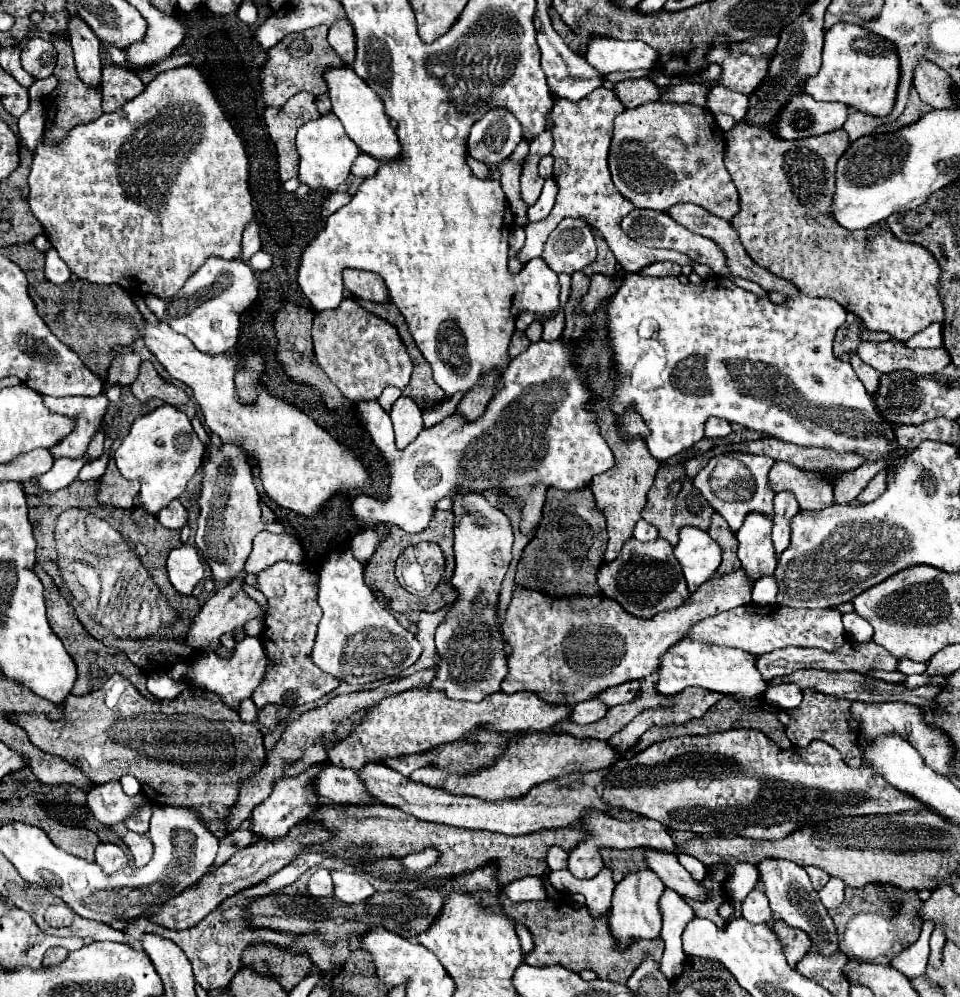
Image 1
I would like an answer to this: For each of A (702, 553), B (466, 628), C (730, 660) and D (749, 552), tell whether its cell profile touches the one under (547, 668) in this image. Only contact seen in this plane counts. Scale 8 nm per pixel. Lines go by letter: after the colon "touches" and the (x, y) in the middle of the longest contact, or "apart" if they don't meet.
A: touches (705, 582)
B: touches (506, 672)
C: touches (666, 651)
D: touches (748, 574)

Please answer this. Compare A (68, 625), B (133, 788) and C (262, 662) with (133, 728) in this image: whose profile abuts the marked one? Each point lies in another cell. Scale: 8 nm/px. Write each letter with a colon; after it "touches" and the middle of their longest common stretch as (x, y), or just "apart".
A: touches (126, 680)
B: touches (135, 777)
C: touches (215, 695)

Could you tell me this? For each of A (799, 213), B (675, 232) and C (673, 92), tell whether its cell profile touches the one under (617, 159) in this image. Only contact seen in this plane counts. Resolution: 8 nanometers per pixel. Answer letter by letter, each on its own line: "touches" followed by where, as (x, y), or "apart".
A: touches (730, 176)
B: touches (651, 209)
C: touches (682, 103)

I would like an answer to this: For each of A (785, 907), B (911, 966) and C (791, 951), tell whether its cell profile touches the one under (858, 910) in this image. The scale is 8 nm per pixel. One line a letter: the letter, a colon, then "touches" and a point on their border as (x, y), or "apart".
A: touches (835, 928)
B: touches (908, 946)
C: apart

